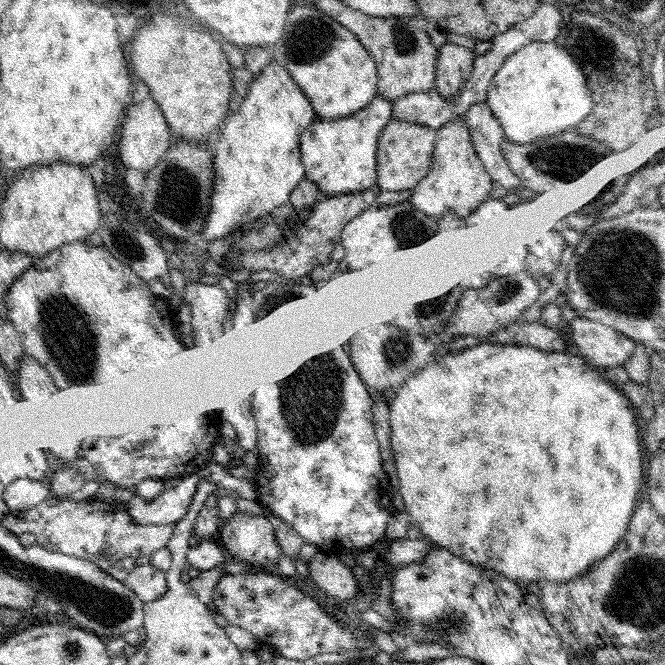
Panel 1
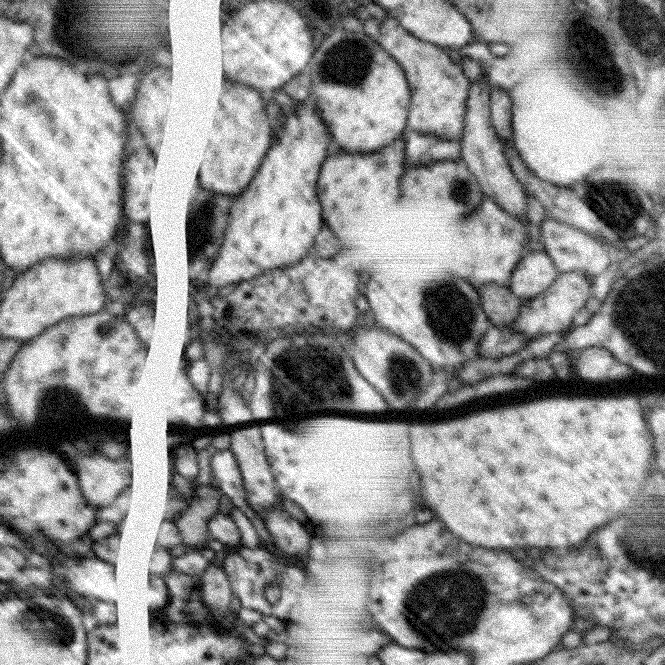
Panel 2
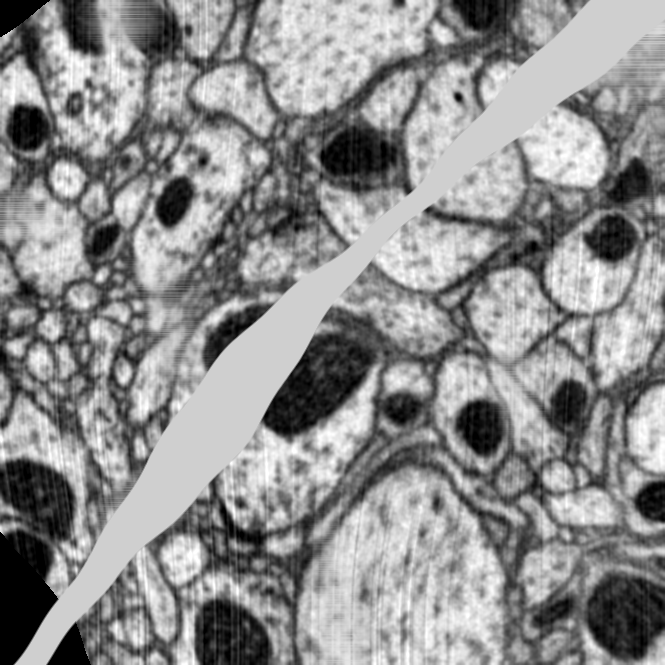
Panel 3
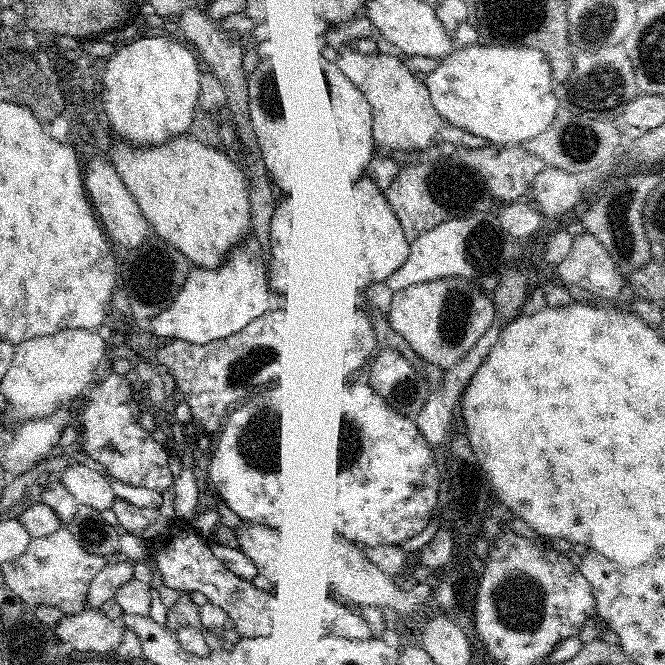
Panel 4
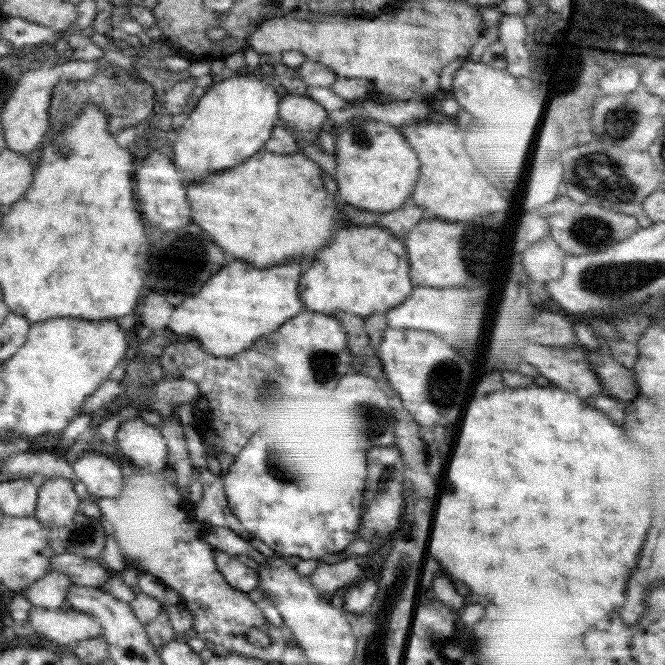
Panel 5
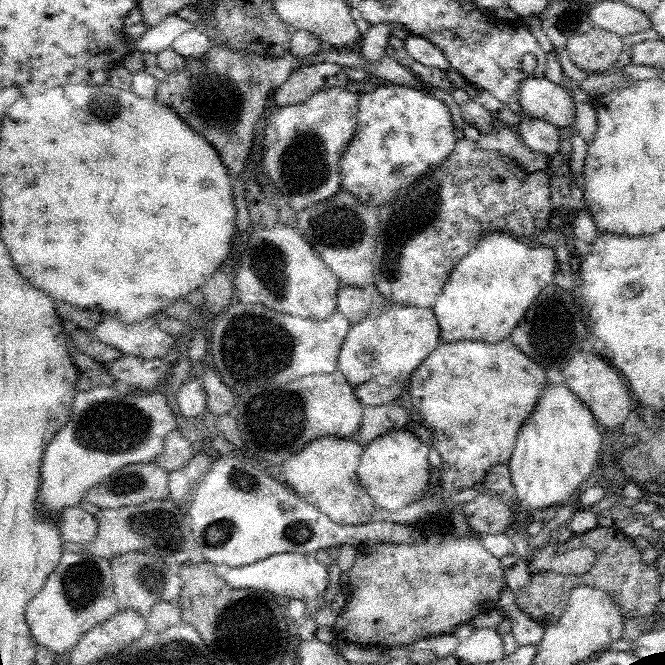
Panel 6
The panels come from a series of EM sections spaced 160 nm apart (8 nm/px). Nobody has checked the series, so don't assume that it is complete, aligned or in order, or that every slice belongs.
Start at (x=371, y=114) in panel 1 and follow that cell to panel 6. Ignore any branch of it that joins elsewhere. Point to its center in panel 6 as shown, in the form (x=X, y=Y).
(x=386, y=347)

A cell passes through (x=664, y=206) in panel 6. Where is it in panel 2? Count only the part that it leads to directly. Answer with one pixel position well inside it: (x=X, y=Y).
(x=47, y=295)

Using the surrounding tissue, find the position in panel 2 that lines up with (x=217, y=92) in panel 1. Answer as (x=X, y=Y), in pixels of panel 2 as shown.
(x=245, y=124)

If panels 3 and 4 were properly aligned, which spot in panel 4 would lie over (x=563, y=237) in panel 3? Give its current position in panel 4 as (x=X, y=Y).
(x=249, y=125)

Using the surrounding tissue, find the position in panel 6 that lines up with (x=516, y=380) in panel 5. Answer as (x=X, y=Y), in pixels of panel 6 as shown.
(x=175, y=318)

